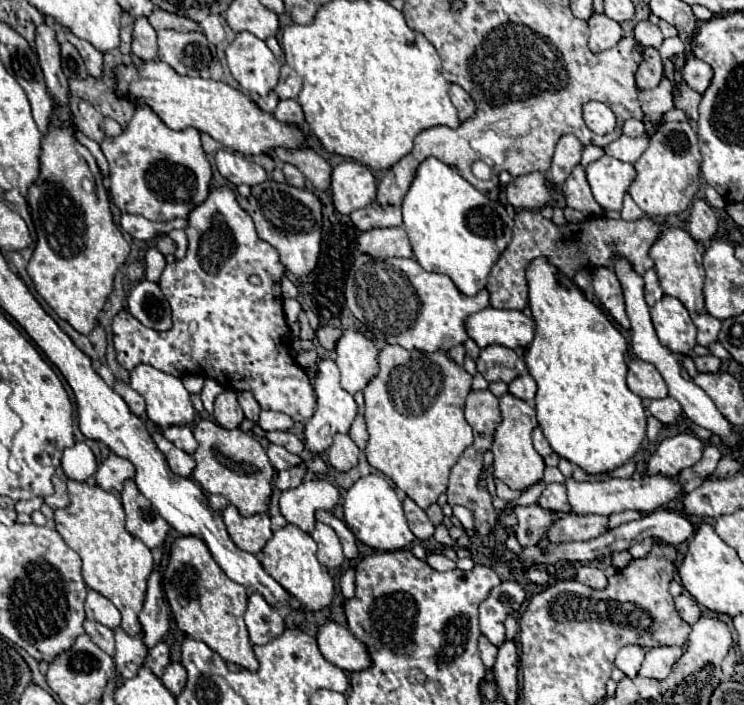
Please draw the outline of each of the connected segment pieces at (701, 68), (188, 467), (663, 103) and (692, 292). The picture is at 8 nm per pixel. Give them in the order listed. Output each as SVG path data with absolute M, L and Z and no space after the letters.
M698 58L686 60L682 74L684 74L684 82L698 94L702 94L710 86L710 80L712 80L712 68Z
M158 432L152 434L152 440L158 444L158 448L162 450L162 454L166 456L168 466L170 466L170 470L172 470L174 474L178 474L178 476L190 476L190 474L192 474L192 470L194 470L194 458L192 458L190 454L186 454L186 452L180 450L180 448L176 448L172 442L168 442L168 440L166 440L162 434L158 434Z
M662 78L662 82L656 88L652 88L652 90L638 90L638 100L640 100L642 110L644 110L646 132L654 134L658 124L652 124L652 122L658 120L658 116L662 116L664 112L674 108L672 82L668 78Z
M678 226L662 228L660 236L650 248L650 258L654 260L654 270L658 274L660 286L664 294L678 298L688 312L702 312L704 298L702 298L702 284L704 284L704 270L702 270L702 252L692 236Z

